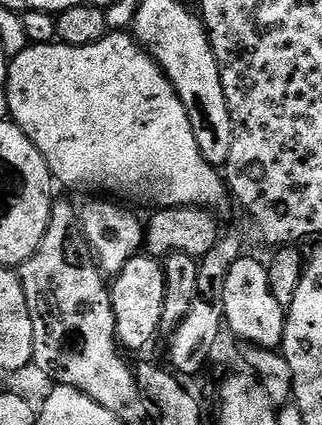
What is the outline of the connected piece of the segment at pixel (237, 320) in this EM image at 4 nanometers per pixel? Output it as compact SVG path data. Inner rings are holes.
M241 255L230 267L230 275L226 275L224 288L224 325L244 343L256 345L260 349L279 350L284 344L285 306L274 299L274 291L270 291L270 279L265 262L255 261L248 255Z

